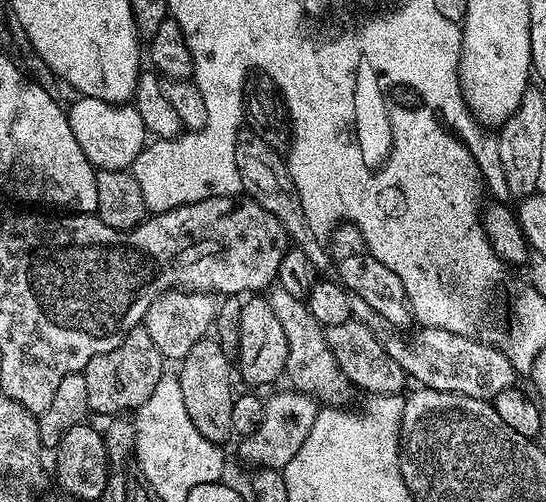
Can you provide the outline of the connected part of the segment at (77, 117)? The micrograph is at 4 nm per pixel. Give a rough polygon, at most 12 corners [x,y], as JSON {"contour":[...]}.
{"contour":[[79,96],[66,118],[95,170],[129,170],[140,111]]}

